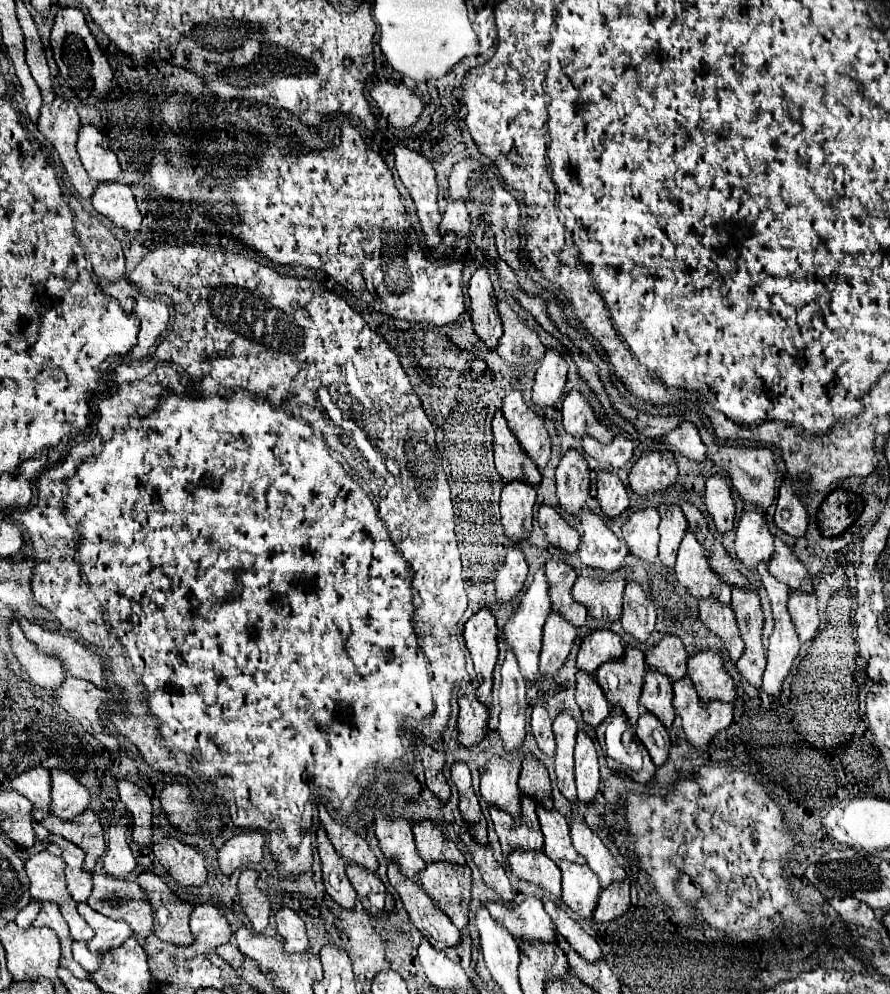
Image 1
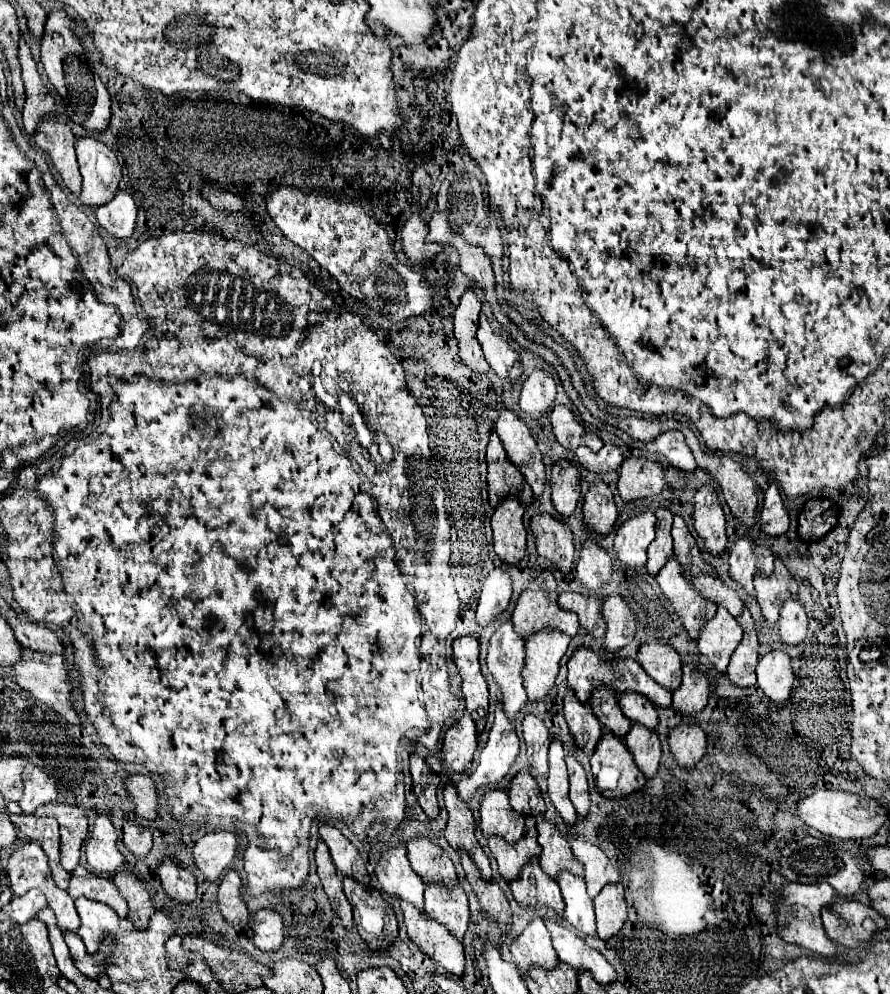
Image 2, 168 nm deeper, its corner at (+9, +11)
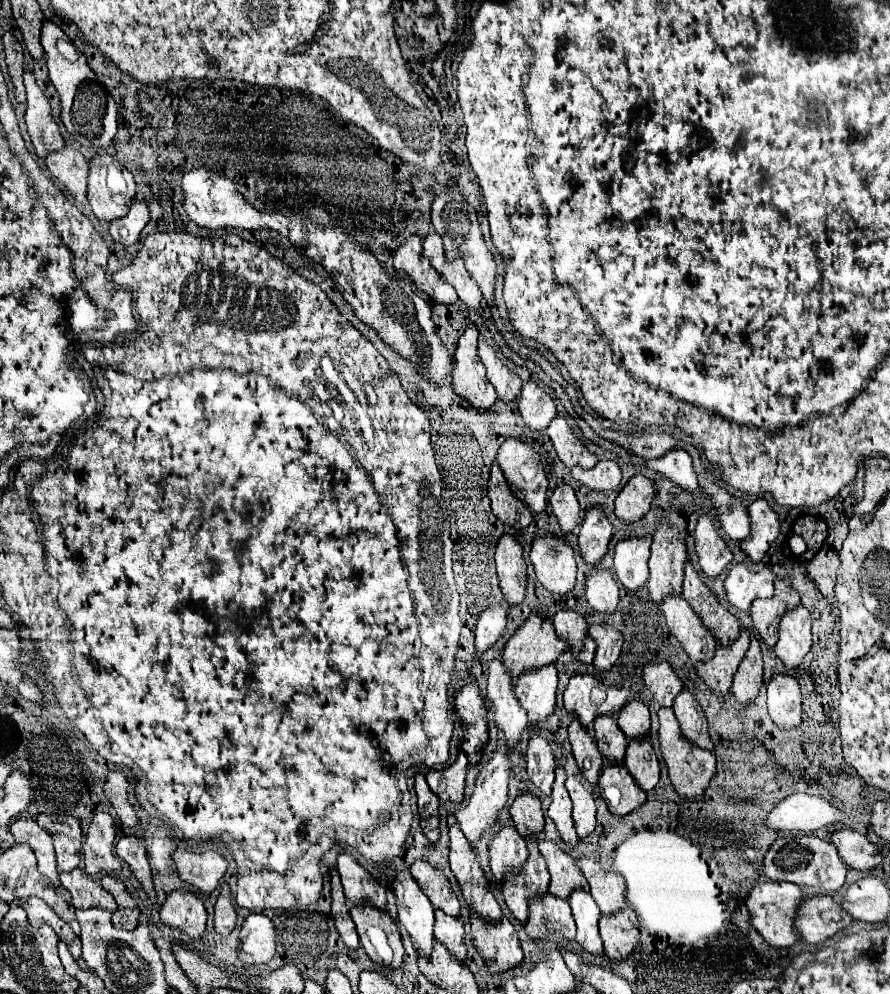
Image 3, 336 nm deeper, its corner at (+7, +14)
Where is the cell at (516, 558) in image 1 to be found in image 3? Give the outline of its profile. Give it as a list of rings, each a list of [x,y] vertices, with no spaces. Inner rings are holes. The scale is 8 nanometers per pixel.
[[[502,598],[500,602],[488,604],[488,608],[480,614],[478,624],[476,624],[476,652],[482,654],[486,652],[502,634],[506,628],[506,612],[508,604]]]

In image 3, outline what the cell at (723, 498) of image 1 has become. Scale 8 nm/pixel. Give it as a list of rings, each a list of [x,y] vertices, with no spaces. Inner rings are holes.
[[[700,514],[694,538],[696,538],[696,554],[700,568],[708,576],[718,576],[732,560],[732,552],[726,546],[726,542],[720,538],[710,514]]]

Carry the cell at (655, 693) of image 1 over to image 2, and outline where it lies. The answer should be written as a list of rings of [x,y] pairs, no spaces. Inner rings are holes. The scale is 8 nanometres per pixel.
[[[622,695],[620,697],[620,709],[622,713],[630,719],[630,723],[640,723],[648,729],[654,729],[658,723],[658,713],[656,707],[652,707],[652,703],[648,703],[648,699],[644,699],[642,695]]]

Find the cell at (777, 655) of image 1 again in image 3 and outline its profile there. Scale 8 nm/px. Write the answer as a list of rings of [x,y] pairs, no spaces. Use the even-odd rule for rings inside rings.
[[[774,674],[768,682],[768,712],[782,728],[794,728],[802,722],[802,696],[798,680],[790,674]]]

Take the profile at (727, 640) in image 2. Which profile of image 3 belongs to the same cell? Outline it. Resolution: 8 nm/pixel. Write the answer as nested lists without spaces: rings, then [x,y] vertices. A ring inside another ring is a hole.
[[[742,628],[738,640],[734,644],[728,644],[728,648],[722,648],[722,644],[716,642],[716,654],[712,660],[706,660],[702,664],[696,664],[698,676],[720,696],[726,698],[732,686],[732,676],[742,662],[746,650],[750,644],[750,630]]]

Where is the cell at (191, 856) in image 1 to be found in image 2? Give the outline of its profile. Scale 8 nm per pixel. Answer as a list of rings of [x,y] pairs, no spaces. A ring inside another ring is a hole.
[[[164,861],[158,867],[158,877],[162,881],[164,891],[180,905],[188,905],[196,899],[196,879],[190,869],[174,865],[172,861]]]

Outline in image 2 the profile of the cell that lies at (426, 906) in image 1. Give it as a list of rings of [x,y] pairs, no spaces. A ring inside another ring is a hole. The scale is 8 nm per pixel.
[[[400,903],[404,911],[404,923],[408,937],[420,947],[424,955],[434,959],[444,973],[462,977],[464,975],[464,949],[458,939],[452,939],[448,935],[446,927],[438,927],[438,923],[432,923],[428,915],[420,915],[416,907],[410,907],[410,903]]]

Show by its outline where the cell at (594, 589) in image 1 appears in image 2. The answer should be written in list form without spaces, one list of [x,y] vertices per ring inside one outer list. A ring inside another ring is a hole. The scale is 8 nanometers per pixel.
[[[560,593],[558,603],[566,611],[574,611],[580,619],[582,629],[594,629],[598,623],[598,611],[600,611],[600,599],[584,597],[580,593]]]

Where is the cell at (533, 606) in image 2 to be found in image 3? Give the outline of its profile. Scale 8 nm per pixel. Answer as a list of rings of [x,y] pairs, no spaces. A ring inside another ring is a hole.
[[[534,612],[534,616],[528,616],[512,634],[502,652],[502,660],[516,678],[526,668],[540,668],[556,662],[564,650],[566,640],[554,632],[552,620]]]

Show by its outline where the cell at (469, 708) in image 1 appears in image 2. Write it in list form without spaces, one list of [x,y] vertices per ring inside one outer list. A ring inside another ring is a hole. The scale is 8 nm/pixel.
[[[464,713],[462,719],[452,725],[442,743],[442,773],[466,773],[472,755],[476,751],[478,735],[476,725],[472,723],[470,715]]]

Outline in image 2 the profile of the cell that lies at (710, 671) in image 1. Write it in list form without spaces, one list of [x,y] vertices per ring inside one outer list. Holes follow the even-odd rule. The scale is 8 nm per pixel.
[[[682,667],[682,673],[682,685],[674,691],[672,707],[684,715],[696,715],[708,703],[708,677],[690,667]]]

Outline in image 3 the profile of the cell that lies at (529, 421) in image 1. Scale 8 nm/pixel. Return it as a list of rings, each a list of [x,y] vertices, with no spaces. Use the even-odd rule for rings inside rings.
[[[506,438],[496,462],[502,466],[512,492],[526,502],[532,512],[542,512],[546,508],[548,478],[540,454],[518,438]]]

